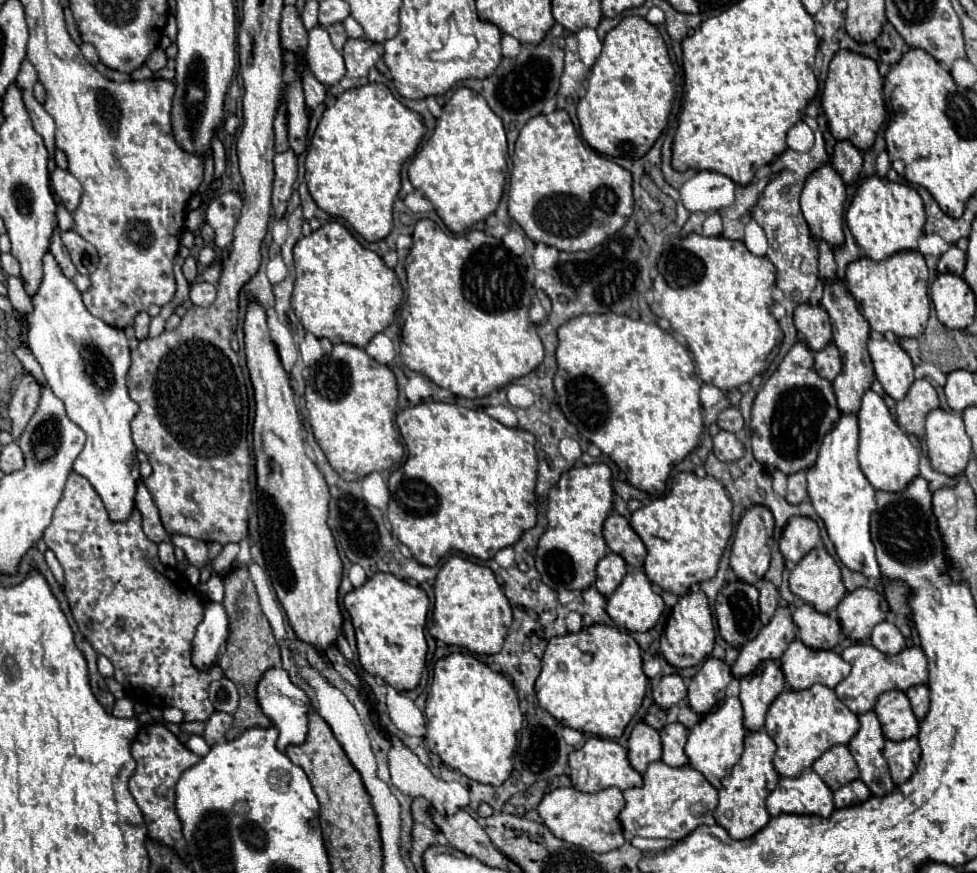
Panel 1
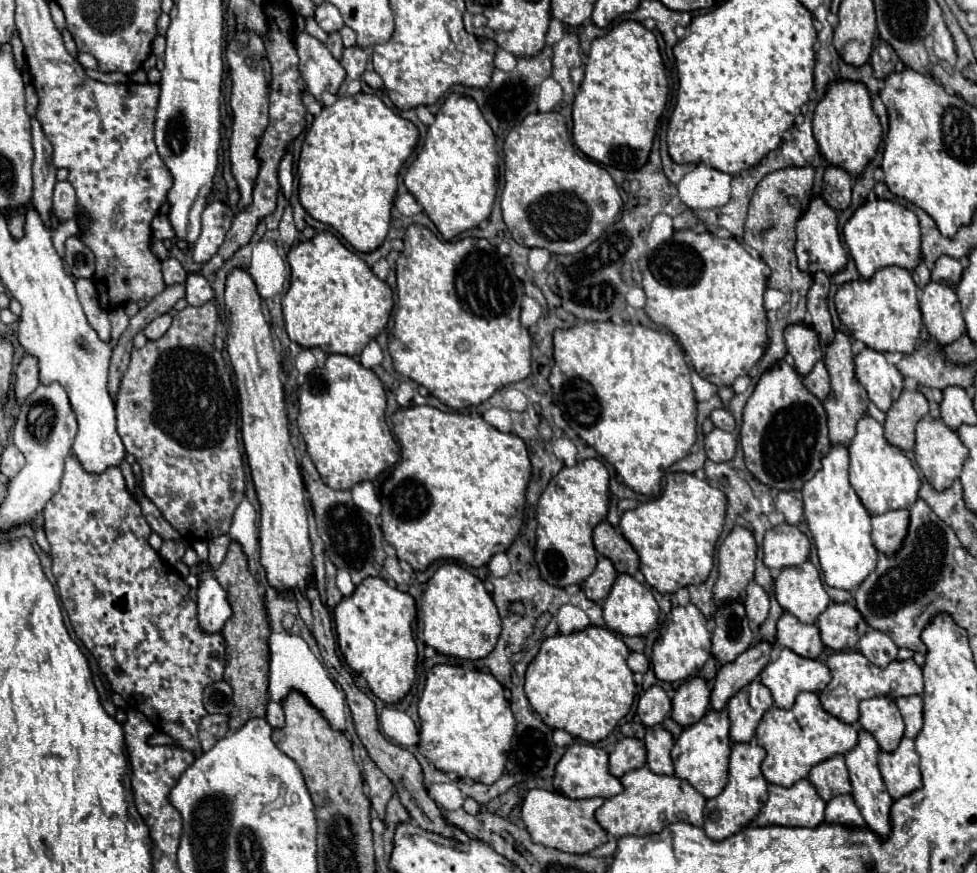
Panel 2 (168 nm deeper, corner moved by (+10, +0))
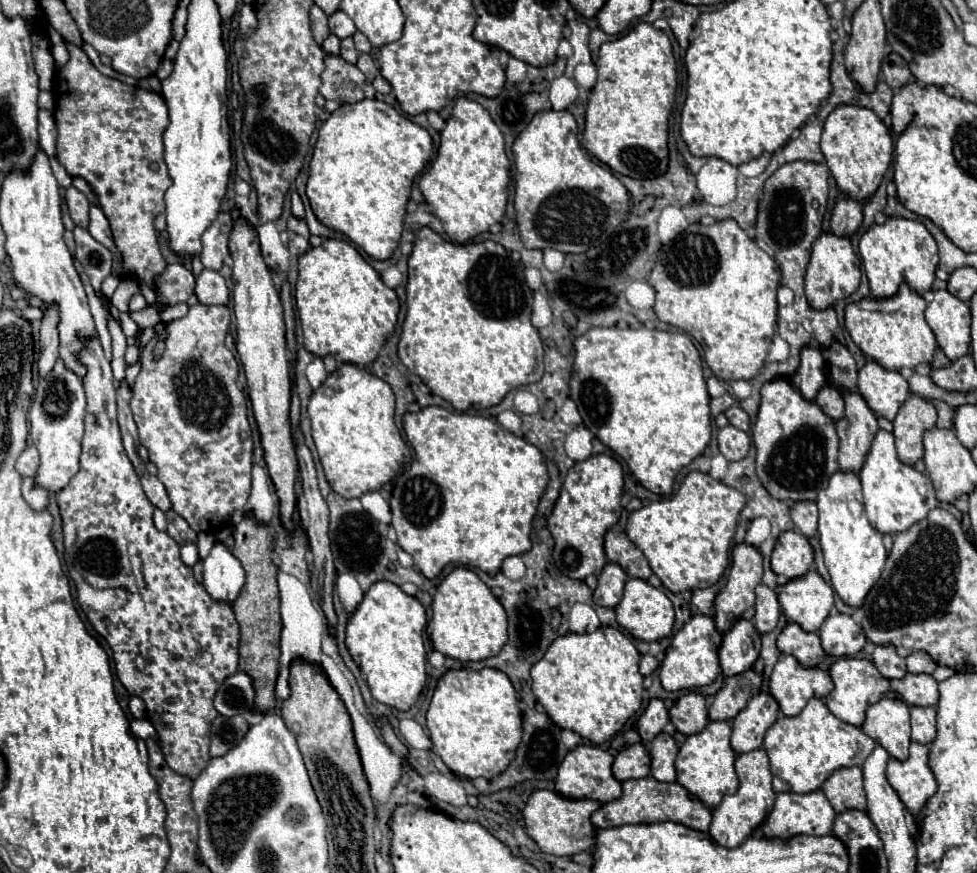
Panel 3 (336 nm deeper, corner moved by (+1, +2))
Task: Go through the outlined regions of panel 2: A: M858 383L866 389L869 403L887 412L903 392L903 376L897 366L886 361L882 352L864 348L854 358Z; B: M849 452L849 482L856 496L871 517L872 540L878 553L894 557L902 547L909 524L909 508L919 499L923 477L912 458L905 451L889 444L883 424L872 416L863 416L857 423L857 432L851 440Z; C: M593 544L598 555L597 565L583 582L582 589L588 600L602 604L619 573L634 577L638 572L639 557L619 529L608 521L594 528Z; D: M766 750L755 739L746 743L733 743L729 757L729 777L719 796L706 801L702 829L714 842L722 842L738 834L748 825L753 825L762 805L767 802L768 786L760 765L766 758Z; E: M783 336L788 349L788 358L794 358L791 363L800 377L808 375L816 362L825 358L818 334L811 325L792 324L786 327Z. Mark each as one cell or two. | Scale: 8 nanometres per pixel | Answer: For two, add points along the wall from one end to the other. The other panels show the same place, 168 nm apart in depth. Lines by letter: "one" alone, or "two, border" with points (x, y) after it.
A: one
B: two, border (908, 509), (891, 509), (871, 517)
C: two, border (598, 557), (605, 557), (618, 573)
D: one
E: one

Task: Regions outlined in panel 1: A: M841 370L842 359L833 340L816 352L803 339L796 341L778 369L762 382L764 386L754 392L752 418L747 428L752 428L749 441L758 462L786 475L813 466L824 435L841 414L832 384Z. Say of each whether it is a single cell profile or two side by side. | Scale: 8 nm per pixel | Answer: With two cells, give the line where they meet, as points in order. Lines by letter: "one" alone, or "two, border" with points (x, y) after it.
A: two, border (813, 352), (815, 369), (822, 377), (831, 381)

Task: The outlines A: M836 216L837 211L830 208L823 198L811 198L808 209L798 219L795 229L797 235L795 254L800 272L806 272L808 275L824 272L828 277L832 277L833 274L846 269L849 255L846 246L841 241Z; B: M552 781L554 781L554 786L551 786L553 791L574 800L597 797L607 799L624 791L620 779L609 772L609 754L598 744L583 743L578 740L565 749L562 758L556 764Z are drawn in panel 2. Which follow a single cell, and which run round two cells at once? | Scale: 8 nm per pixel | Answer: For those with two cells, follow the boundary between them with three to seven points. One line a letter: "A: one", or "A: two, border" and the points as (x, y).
A: one
B: one

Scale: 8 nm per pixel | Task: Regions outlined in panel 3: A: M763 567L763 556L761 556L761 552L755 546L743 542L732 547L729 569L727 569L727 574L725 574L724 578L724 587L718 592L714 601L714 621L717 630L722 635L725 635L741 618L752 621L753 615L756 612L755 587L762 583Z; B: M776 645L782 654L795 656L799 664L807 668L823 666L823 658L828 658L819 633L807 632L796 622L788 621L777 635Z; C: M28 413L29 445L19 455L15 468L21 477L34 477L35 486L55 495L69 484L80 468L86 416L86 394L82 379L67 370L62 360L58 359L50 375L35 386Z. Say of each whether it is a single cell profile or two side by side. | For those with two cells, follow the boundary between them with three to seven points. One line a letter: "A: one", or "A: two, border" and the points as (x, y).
A: one
B: one
C: two, border (29, 444), (36, 449), (39, 456), (39, 463), (34, 477)

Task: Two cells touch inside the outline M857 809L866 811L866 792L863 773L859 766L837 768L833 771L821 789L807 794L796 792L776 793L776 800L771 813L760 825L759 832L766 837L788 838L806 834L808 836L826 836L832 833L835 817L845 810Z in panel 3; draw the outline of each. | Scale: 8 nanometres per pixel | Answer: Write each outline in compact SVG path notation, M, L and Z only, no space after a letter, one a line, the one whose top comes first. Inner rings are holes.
M859 766L837 768L821 789L837 814L851 809L866 811L866 792Z
M817 789L807 794L796 794L796 792L776 793L776 800L771 813L760 825L759 832L766 837L788 838L806 834L808 836L826 836L832 833L834 820L837 813L825 797L823 789Z

